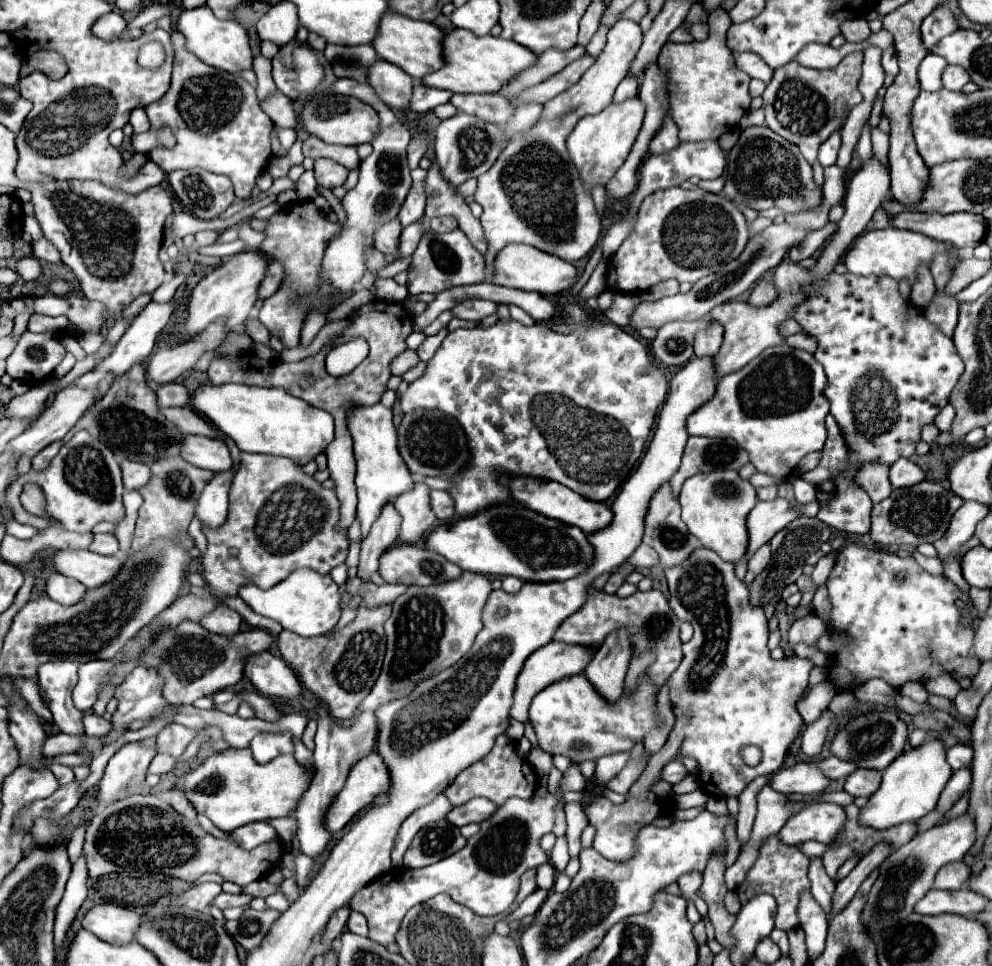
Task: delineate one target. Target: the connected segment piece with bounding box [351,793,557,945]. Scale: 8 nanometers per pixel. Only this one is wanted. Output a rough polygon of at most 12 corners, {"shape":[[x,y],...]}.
{"shape":[[511,797],[435,865],[391,869],[351,909],[387,945],[405,913],[447,893],[509,911],[549,863],[555,797]]}

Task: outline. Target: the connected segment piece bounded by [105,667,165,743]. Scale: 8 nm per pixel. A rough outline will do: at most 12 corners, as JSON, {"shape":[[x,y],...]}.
{"shape":[[135,667],[115,689],[119,705],[113,723],[119,733],[127,723],[149,719],[161,707],[161,677]]}

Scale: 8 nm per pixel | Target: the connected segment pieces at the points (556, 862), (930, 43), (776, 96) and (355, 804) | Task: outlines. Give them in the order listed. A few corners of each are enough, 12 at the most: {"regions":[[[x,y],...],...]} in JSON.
{"regions":[[[557,837],[551,865],[563,871],[569,863],[567,837]],[[947,7],[933,11],[921,25],[921,39],[931,51],[957,31]],[[863,53],[835,69],[795,61],[763,91],[769,129],[813,165],[863,101]],[[371,753],[357,761],[325,813],[325,829],[341,831],[375,795],[389,773]]]}

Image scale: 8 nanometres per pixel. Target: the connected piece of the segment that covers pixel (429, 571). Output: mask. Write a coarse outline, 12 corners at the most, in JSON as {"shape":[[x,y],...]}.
{"shape":[[399,543],[379,557],[385,583],[433,585],[461,569],[433,551]]}

